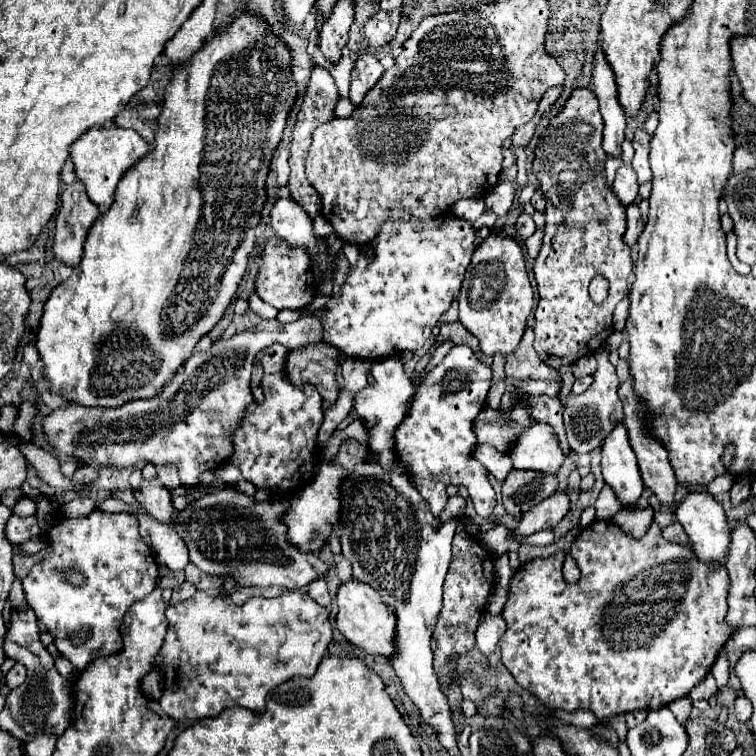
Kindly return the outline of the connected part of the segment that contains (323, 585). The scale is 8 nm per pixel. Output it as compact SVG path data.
M323 578L311 582L309 588L307 588L307 592L309 592L309 596L311 596L317 604L321 604L321 606L329 606L329 604L331 604L331 596L329 596L329 590L327 590L327 582L325 582Z

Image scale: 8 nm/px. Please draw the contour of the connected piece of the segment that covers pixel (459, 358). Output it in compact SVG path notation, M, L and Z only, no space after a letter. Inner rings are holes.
M453 346L451 352L443 358L441 364L437 364L421 382L421 386L417 388L409 414L405 416L405 420L399 424L397 432L395 432L395 450L399 456L399 462L407 468L407 472L413 476L415 480L415 488L419 490L419 494L429 502L431 512L435 516L439 516L439 512L445 508L447 502L447 494L445 494L445 486L447 484L455 484L455 486L467 486L471 500L475 504L475 512L481 518L491 518L493 508L495 508L495 492L487 480L487 470L473 460L473 450L475 450L475 434L473 434L473 420L475 416L483 410L485 406L485 398L487 392L491 388L491 368L483 362L477 360L477 356L473 354L473 350L469 346Z

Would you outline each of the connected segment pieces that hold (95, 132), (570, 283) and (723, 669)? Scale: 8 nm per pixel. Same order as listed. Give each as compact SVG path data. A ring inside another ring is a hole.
M101 126L101 128L87 130L71 146L69 158L75 166L77 178L85 184L91 202L99 210L107 210L113 204L115 188L117 188L121 176L125 174L125 170L129 166L133 166L137 160L141 160L147 152L149 152L149 144L135 130L127 130L127 128L119 128L119 126L111 126L111 128Z
M577 88L565 102L563 110L557 114L557 120L543 132L541 142L535 148L533 172L541 180L541 192L547 200L547 208L545 208L545 238L541 252L533 264L539 292L539 302L535 310L533 346L539 358L555 370L559 370L563 364L573 364L573 360L585 354L595 354L605 344L599 340L603 340L601 336L605 336L605 340L611 336L613 310L629 290L629 274L633 268L633 260L631 248L623 242L623 230L627 222L625 206L607 186L605 178L607 154L601 146L601 140L603 140L603 120L599 114L595 94L587 88ZM599 274L609 282L609 296L601 304L593 304L587 288L589 282Z
M719 654L717 662L711 668L711 674L713 674L715 682L717 682L717 688L723 690L727 686L727 682L729 682L729 658L727 658L727 654Z

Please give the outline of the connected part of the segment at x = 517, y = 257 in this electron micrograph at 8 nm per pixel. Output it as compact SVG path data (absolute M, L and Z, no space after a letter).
M491 232L473 254L457 302L459 322L479 338L483 354L511 354L521 342L527 316L533 310L533 288L527 276L521 244L515 238Z

